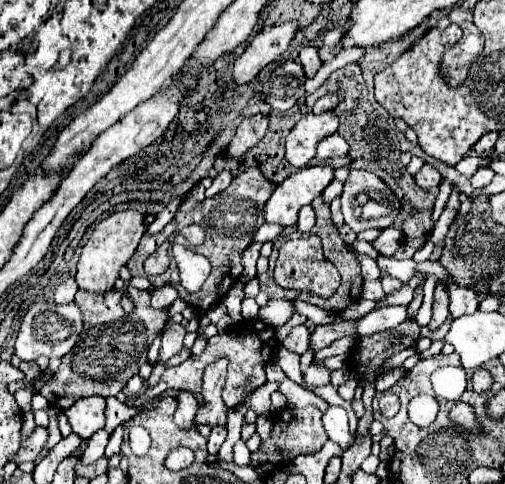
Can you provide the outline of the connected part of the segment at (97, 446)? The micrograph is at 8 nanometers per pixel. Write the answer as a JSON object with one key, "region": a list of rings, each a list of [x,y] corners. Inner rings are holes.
{"region":[[[105,429],[97,431],[97,433],[91,437],[91,441],[89,441],[89,445],[87,445],[87,449],[85,449],[83,457],[81,457],[81,463],[89,465],[91,461],[101,459],[103,453],[105,453],[105,445],[107,445],[107,441],[109,441],[109,433],[107,433]]]}

